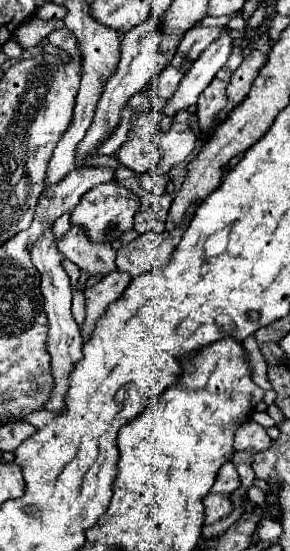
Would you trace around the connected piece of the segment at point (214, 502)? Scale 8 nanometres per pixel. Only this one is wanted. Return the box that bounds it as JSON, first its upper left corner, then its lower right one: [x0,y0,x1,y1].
[203,493,233,525]

